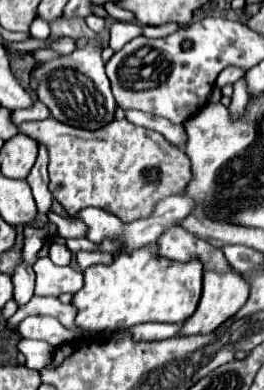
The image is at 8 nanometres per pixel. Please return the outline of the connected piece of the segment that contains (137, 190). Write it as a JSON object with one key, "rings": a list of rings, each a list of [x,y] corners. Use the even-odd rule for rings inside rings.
{"rings":[[[53,117],[19,123],[17,129],[47,147],[49,189],[69,215],[85,207],[99,207],[131,223],[149,217],[155,201],[181,195],[183,185],[191,179],[191,163],[179,147],[171,145],[161,133],[151,133],[127,119],[111,121],[97,131],[61,125]]]}

